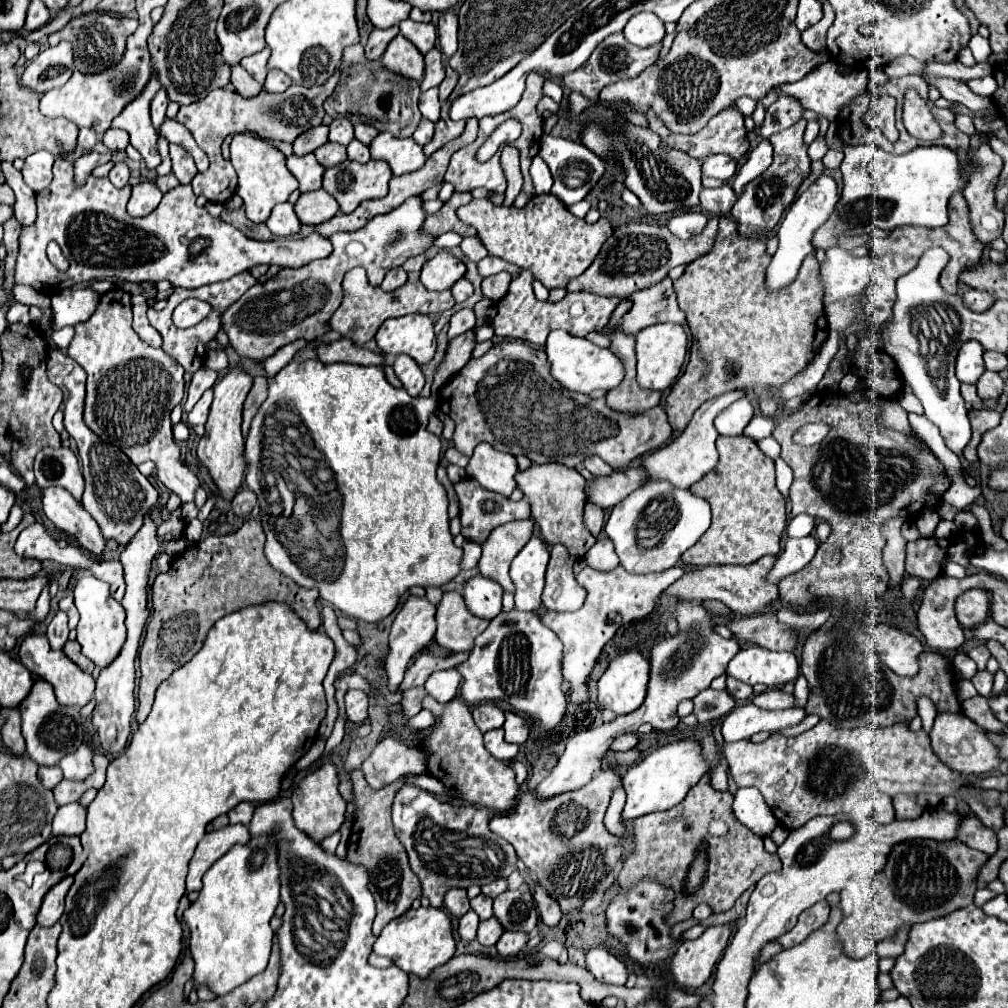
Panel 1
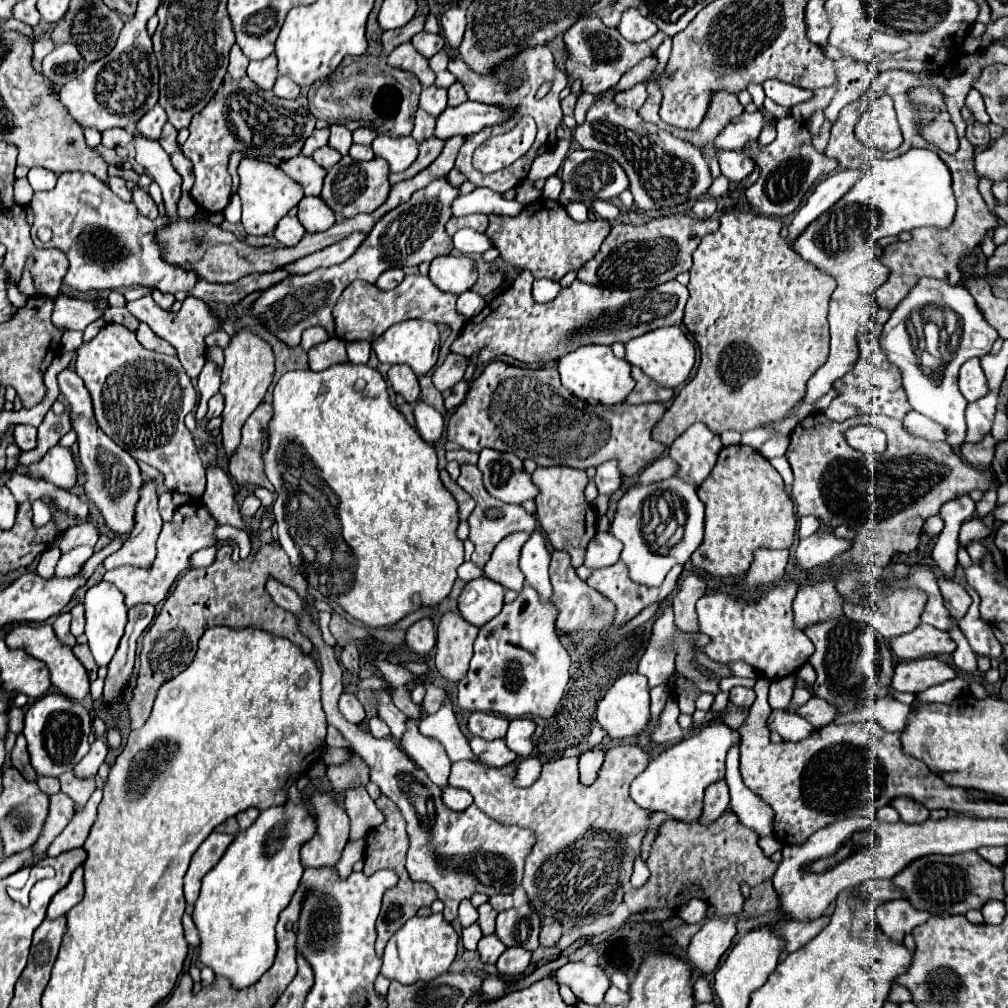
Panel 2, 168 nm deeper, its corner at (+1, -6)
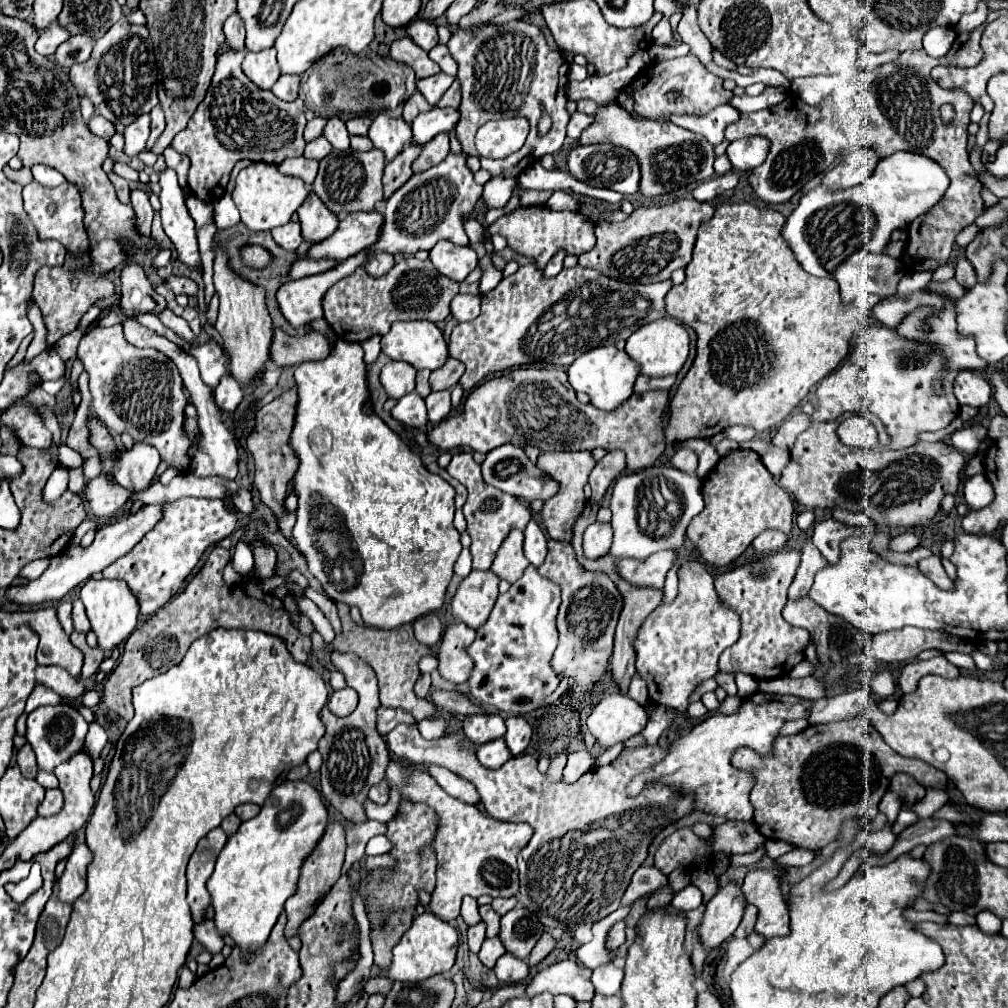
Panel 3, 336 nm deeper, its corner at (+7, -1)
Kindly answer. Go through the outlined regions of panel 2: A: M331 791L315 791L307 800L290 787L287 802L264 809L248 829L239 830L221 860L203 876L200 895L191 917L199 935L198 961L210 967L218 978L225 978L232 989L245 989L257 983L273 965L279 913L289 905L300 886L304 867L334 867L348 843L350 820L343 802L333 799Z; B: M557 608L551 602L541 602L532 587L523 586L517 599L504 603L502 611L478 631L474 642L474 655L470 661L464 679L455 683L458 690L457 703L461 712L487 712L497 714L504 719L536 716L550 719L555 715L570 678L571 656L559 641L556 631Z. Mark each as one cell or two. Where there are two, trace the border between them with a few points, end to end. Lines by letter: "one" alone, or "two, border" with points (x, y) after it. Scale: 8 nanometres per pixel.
A: two, border (307, 800), (306, 803), (311, 811), (315, 830), (299, 850), (299, 859), (303, 867)
B: one

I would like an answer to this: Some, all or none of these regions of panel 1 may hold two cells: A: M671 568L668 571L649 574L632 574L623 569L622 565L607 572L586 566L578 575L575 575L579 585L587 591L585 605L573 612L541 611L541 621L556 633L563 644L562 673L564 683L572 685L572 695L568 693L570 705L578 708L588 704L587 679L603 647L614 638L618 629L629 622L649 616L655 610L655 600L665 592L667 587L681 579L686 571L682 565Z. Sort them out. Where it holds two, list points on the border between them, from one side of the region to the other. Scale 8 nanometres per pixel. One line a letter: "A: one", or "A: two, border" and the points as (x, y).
A: one

